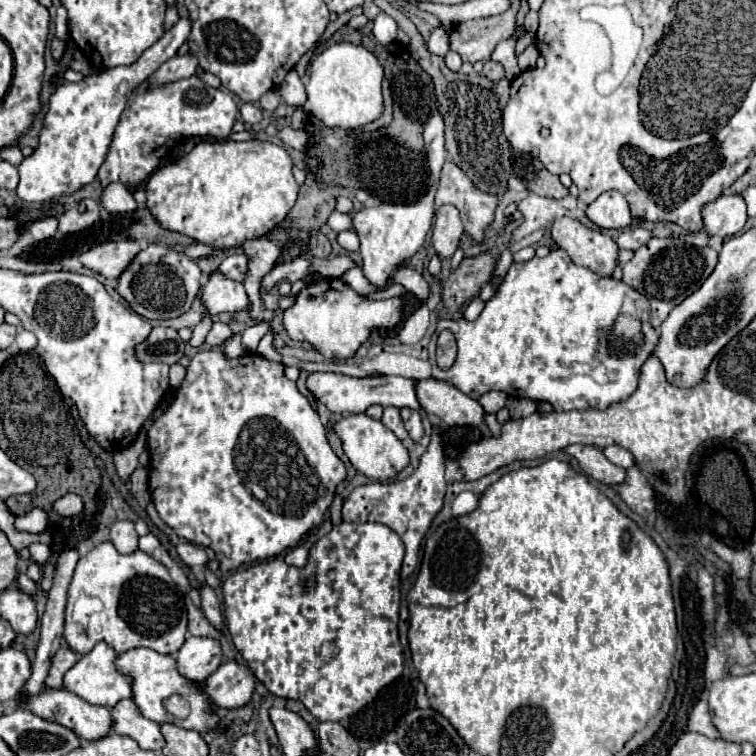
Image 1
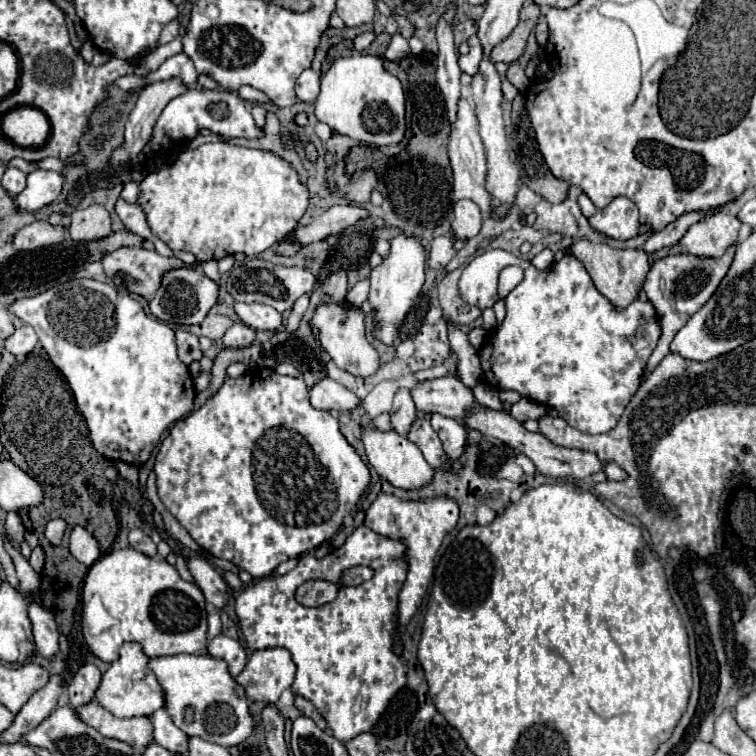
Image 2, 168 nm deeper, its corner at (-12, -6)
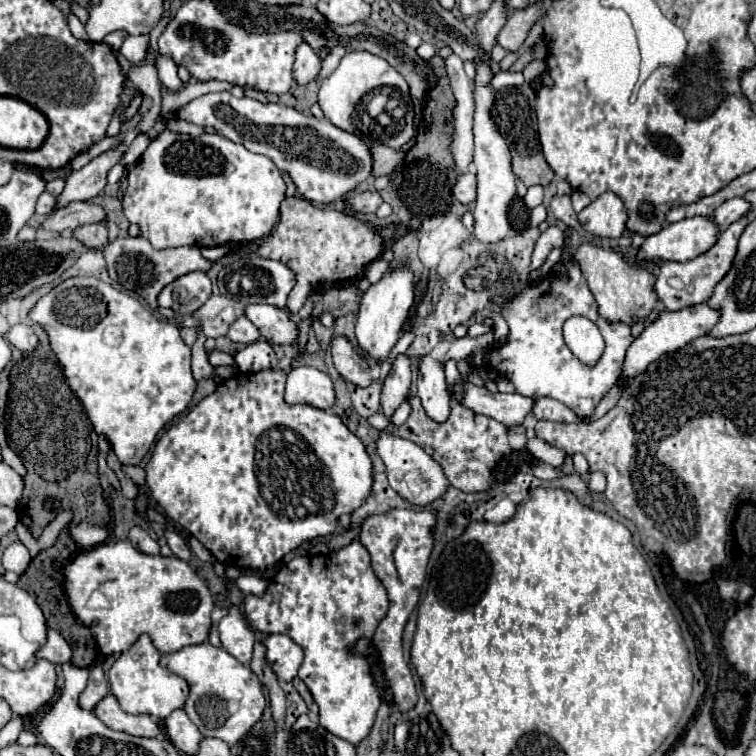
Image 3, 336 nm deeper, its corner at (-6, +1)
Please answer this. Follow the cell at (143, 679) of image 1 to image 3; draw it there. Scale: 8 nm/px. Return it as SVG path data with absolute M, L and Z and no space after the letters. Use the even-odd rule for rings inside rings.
M210 643L182 647L180 651L162 655L160 665L188 683L190 693L182 709L204 737L216 737L232 745L242 735L246 735L250 727L262 717L266 697L262 693L258 677L254 677L248 667L228 655L222 647L214 647Z

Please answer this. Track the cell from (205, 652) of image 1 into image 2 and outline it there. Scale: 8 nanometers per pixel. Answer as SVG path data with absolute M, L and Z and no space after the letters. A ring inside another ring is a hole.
M220 634L220 636L216 636L216 638L212 638L208 642L208 654L214 656L214 658L226 660L230 664L230 674L234 678L244 670L244 666L248 662L248 656L246 656L244 646L238 640L228 638L224 634Z

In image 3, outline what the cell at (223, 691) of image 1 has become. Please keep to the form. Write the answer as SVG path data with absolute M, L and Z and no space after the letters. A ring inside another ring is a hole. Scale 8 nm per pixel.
M266 635L262 645L266 647L266 661L278 681L292 681L302 663L302 647L286 635Z

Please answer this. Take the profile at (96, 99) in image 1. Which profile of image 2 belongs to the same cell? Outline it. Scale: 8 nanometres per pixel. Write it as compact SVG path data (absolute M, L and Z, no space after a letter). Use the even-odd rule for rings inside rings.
M34 170L26 178L26 188L14 198L16 210L24 210L36 214L44 206L52 204L62 190L62 174L60 172L46 172Z

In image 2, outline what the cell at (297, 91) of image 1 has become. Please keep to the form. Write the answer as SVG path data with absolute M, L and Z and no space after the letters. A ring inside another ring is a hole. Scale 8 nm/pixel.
M312 68L304 70L296 80L296 96L302 102L314 102L320 92L320 74Z

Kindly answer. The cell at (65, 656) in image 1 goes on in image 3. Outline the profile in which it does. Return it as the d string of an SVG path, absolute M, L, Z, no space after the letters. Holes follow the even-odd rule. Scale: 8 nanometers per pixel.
M100 665L90 667L90 675L88 675L88 683L86 689L80 693L80 707L92 711L94 705L108 695L108 683L106 683L106 675L102 671Z

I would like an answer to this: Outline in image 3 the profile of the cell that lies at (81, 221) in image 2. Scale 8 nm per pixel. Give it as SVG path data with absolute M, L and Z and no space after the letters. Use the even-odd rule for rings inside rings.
M104 221L80 225L78 229L74 229L74 237L92 249L102 249L108 243L108 229L106 229Z

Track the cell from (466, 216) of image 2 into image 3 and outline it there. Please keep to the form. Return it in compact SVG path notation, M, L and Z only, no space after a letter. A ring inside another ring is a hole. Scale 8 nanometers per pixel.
M466 173L458 177L454 185L454 197L466 207L470 207L476 201L476 175L474 173Z

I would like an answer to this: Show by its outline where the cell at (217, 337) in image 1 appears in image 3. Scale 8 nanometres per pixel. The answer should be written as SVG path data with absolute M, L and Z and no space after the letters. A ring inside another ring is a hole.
M240 317L240 319L236 319L236 321L230 325L226 337L228 337L230 341L238 341L238 343L246 343L246 345L248 345L248 343L258 341L258 339L260 339L260 333L258 333L258 329L256 329L246 317Z

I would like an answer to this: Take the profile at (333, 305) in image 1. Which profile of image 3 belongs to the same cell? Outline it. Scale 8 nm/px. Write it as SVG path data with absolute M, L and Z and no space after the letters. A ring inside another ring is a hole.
M346 335L334 337L332 339L332 359L334 359L334 367L338 369L338 373L356 383L356 385L368 385L372 381L372 373L370 367L364 359L364 355L350 343L350 339Z

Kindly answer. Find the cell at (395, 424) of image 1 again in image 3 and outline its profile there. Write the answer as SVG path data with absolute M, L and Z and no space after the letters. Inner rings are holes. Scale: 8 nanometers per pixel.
M400 355L384 385L382 385L382 401L380 401L380 409L384 411L384 415L390 419L394 415L394 411L400 407L400 403L408 397L408 391L410 391L410 359L406 355Z

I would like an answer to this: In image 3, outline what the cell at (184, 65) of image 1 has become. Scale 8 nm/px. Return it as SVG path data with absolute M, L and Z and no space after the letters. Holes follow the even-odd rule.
M116 143L114 147L110 147L108 151L100 153L98 157L94 157L88 165L84 165L80 171L72 173L66 179L66 187L62 191L62 195L56 199L58 207L70 203L70 201L88 201L96 195L102 193L102 189L106 187L106 175L108 171L120 163L120 159L126 155L128 145L126 143Z

